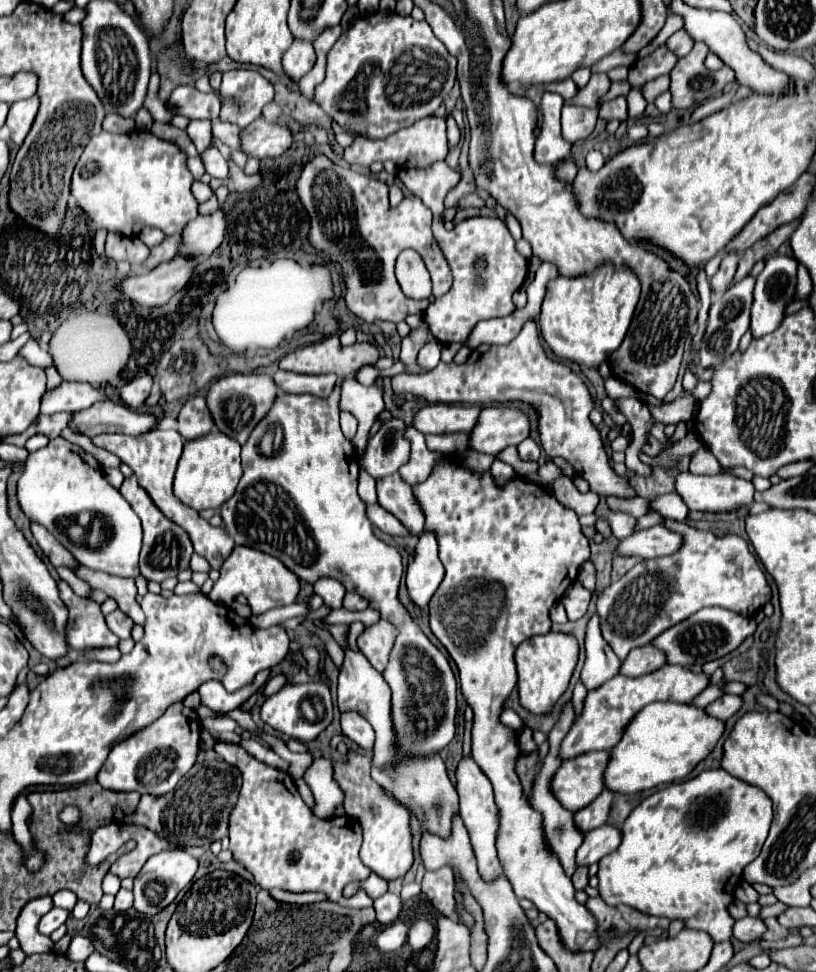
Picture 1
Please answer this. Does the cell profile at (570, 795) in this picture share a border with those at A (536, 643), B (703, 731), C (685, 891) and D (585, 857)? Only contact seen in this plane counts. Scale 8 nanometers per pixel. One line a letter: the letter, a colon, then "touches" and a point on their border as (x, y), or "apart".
A: apart
B: touches (604, 770)
C: apart
D: apart

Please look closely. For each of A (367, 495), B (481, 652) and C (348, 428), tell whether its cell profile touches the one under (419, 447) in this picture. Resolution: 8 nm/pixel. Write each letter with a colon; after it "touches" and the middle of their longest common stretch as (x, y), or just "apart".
A: apart
B: touches (429, 474)
C: apart

